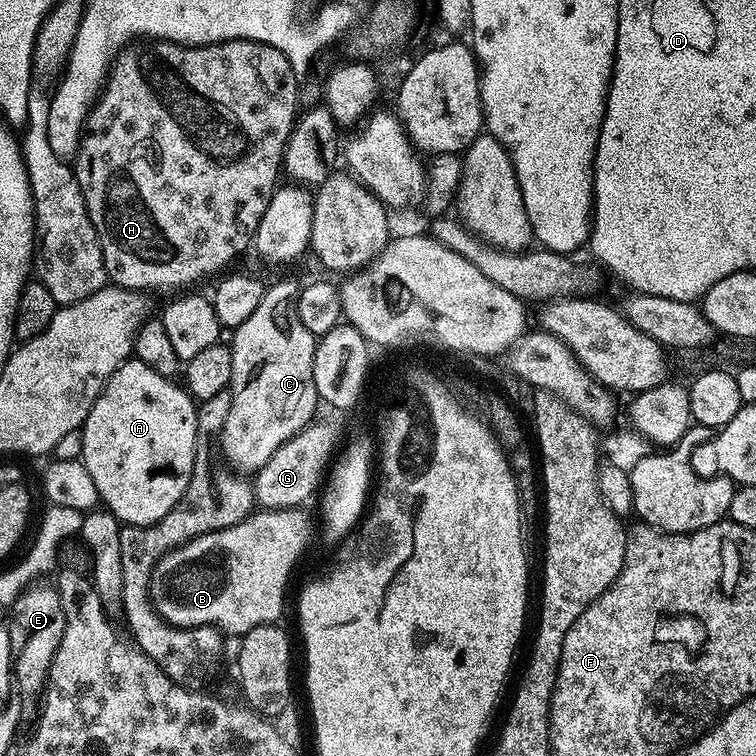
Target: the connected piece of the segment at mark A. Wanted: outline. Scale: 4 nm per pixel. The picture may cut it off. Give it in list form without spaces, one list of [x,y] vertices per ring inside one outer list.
[[[135,358],[125,360],[124,365],[118,370],[114,370],[112,377],[104,383],[104,388],[98,394],[98,398],[92,404],[92,409],[88,411],[88,416],[84,420],[82,429],[84,433],[84,437],[82,438],[82,450],[84,454],[82,459],[86,470],[90,470],[90,478],[94,478],[94,486],[98,486],[98,494],[100,495],[103,507],[115,515],[118,521],[124,524],[153,524],[154,522],[158,522],[158,518],[162,518],[162,514],[166,514],[175,506],[178,498],[182,498],[182,494],[190,482],[192,473],[197,471],[198,468],[198,461],[194,454],[197,407],[197,401],[193,400],[175,379],[150,370],[150,366],[146,366],[146,362]]]

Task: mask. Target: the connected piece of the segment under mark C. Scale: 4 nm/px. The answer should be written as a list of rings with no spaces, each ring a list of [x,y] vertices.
[[[280,280],[271,289],[265,291],[262,302],[258,302],[258,310],[242,322],[231,333],[230,347],[234,358],[232,383],[230,391],[230,414],[226,414],[226,422],[218,437],[218,448],[236,468],[255,474],[262,465],[276,453],[292,436],[309,427],[313,423],[312,415],[316,412],[318,397],[314,386],[314,354],[317,337],[302,326],[296,313],[296,298],[300,295],[301,285],[292,280]]]

